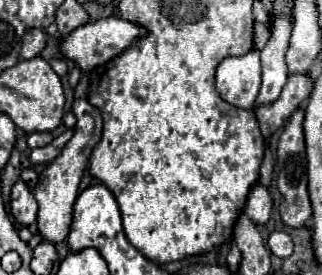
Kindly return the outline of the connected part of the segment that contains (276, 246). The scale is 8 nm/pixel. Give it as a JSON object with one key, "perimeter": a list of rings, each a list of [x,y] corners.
{"perimeter":[[[272,232],[268,238],[268,248],[272,250],[272,254],[288,258],[292,254],[292,240],[286,232]]]}

